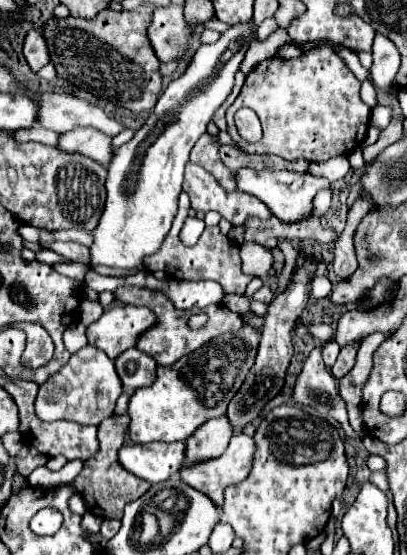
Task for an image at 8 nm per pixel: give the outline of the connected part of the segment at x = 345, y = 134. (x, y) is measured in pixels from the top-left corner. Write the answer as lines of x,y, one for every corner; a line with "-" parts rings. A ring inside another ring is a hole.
318,47
296,61
284,61
280,57
258,63
246,77
246,83
226,111
228,133
232,141
246,153
272,153
286,161
306,159
308,163
326,161
338,155
350,155
362,145
370,107
360,99
360,81
348,69
342,57
332,47
-
240,107
250,107
258,113
264,127
264,137
258,143
246,143
236,127
234,115

